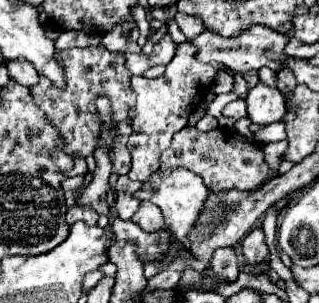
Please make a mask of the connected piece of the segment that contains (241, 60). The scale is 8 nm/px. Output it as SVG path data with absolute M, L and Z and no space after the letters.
M252 25L248 29L244 29L242 33L234 35L234 37L222 37L218 33L212 33L212 31L202 31L200 35L196 35L194 39L188 39L186 43L194 45L196 47L196 59L202 61L202 63L222 63L226 65L228 69L232 71L238 71L238 73L246 73L250 69L260 69L260 67L270 67L274 71L280 71L280 65L276 65L276 61L268 61L264 57L264 49L272 49L274 53L284 53L284 45L286 45L288 37L286 35L280 35L264 25Z

